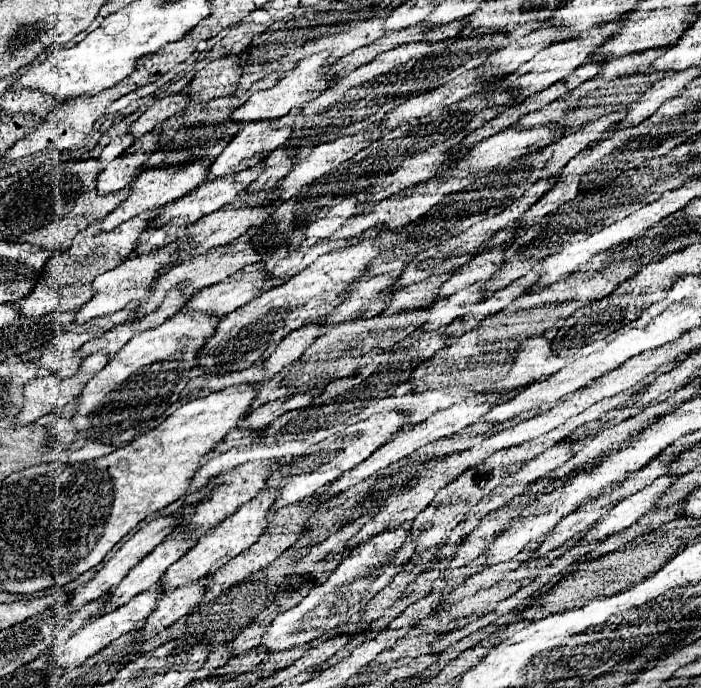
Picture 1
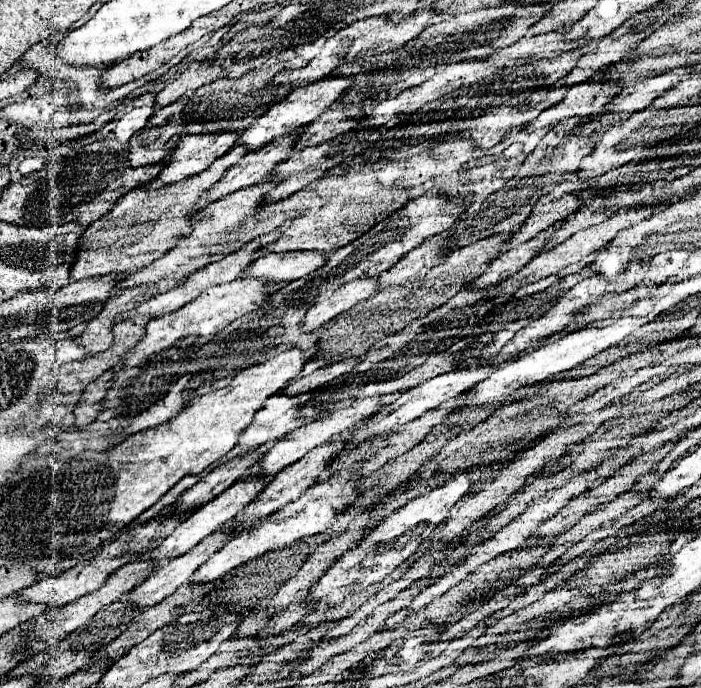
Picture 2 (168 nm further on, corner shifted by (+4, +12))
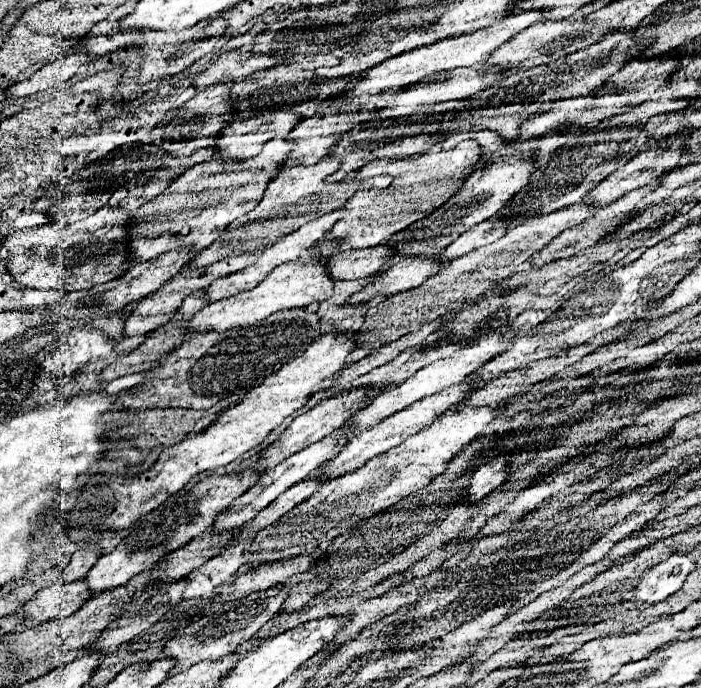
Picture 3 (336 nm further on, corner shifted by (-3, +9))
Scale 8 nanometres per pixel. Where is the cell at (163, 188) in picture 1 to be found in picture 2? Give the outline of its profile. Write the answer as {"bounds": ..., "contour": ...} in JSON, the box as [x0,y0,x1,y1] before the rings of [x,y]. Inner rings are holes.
{"bounds":[142,132,238,190],"contour":[[[232,132],[182,136],[178,146],[174,148],[174,154],[170,154],[168,164],[162,166],[160,174],[152,182],[144,184],[142,188],[158,190],[166,184],[204,172],[218,156],[226,154],[236,140],[238,140],[238,134],[232,134]]]}

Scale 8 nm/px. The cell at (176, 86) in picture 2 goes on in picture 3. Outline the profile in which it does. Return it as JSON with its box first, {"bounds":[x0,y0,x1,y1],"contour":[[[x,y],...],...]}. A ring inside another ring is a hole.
{"bounds":[193,51,293,91],"contour":[[[229,51],[223,53],[215,63],[211,63],[209,69],[205,69],[203,73],[199,73],[193,79],[193,85],[197,87],[197,91],[203,91],[209,85],[221,83],[225,79],[233,79],[233,81],[243,81],[247,75],[261,71],[261,69],[269,69],[281,63],[291,63],[293,59],[275,59],[271,55],[265,53],[241,53],[241,51]]]}

